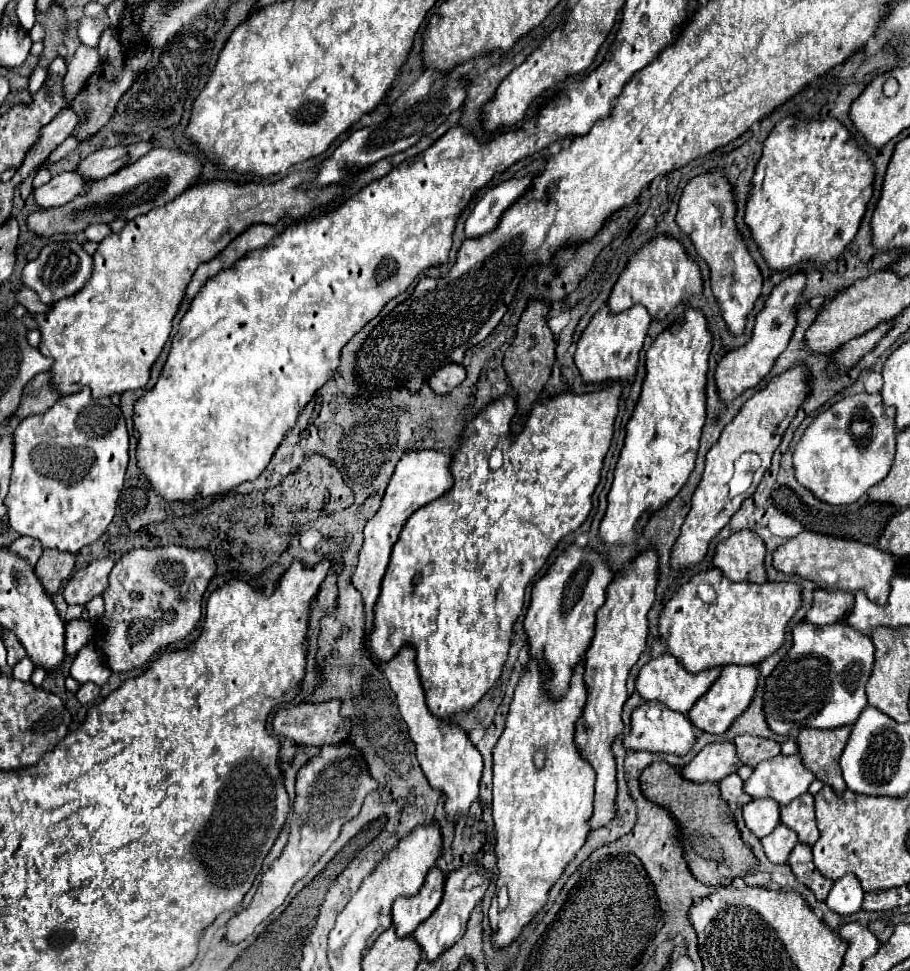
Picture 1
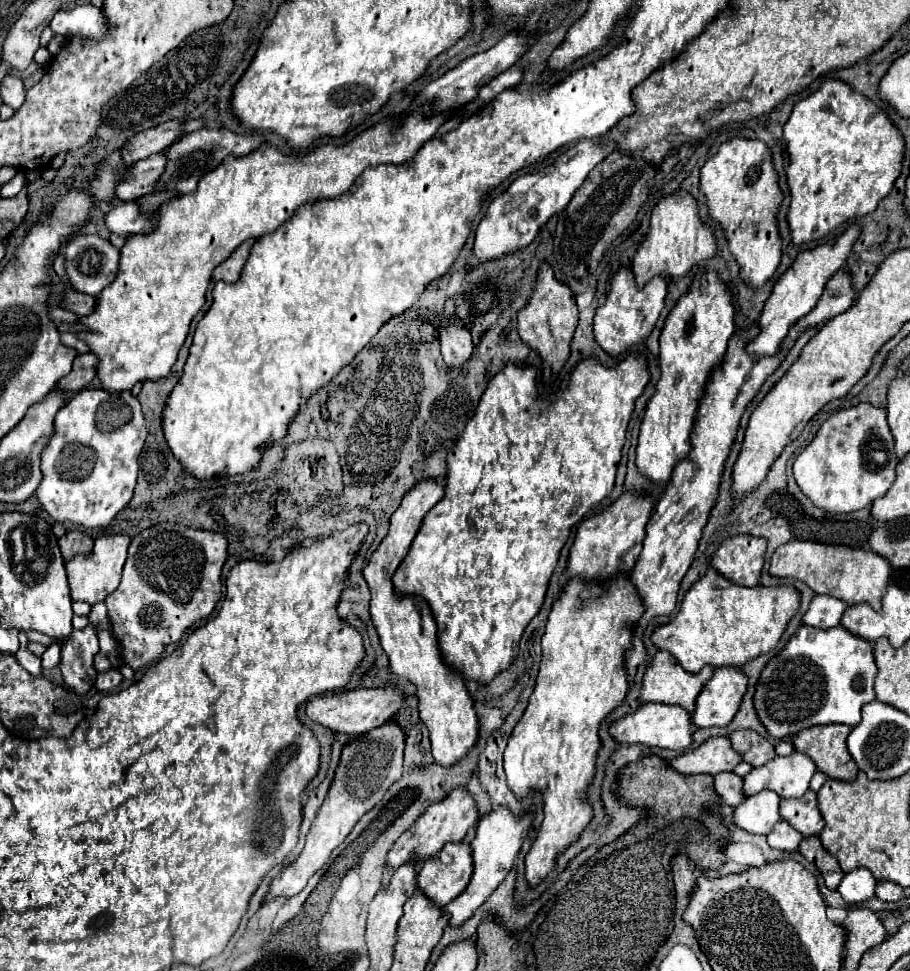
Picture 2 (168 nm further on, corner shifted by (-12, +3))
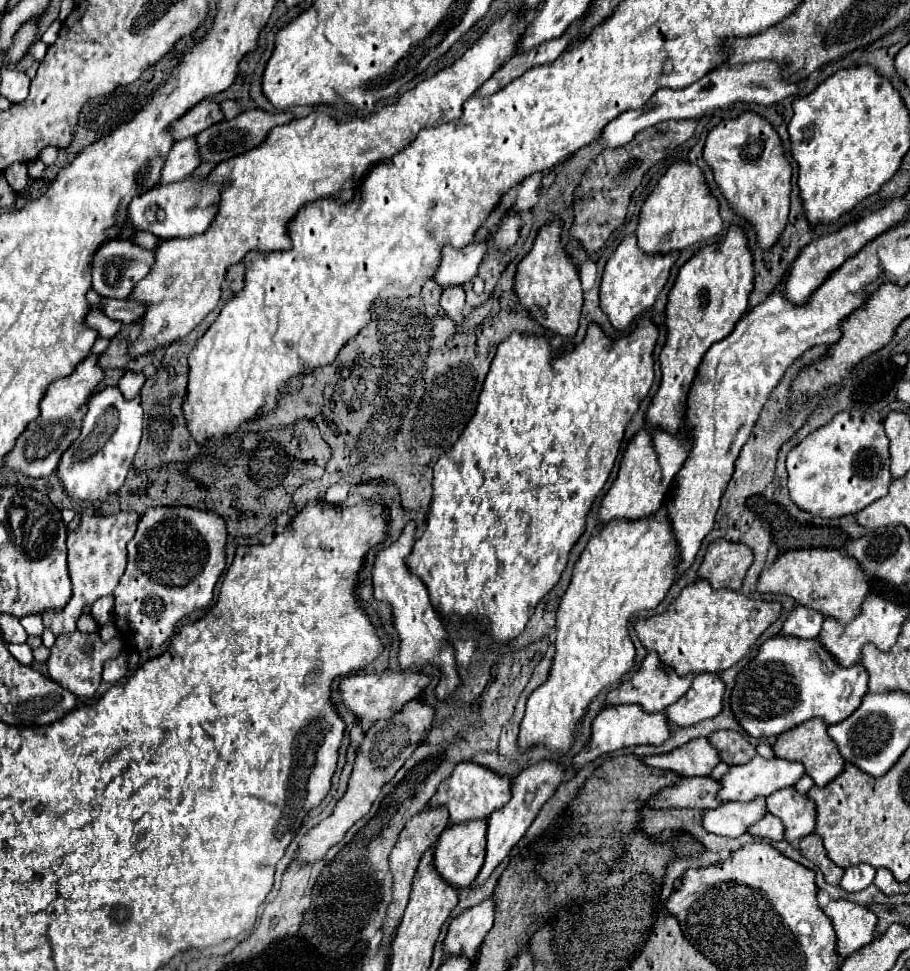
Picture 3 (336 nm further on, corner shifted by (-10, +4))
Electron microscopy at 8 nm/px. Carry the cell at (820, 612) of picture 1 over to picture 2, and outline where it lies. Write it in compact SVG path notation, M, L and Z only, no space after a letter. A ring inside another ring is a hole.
M815 596L807 614L803 616L803 624L813 628L839 626L839 620L847 608L849 604L843 604L843 600L835 600L833 596Z

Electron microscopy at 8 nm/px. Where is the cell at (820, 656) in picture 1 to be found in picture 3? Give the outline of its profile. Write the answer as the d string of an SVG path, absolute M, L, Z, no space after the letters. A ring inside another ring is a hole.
M777 635L765 641L757 657L741 669L729 705L735 719L751 737L769 739L813 717L829 725L839 723L859 707L865 693L867 673L863 665L857 663L843 669L817 639L803 641Z

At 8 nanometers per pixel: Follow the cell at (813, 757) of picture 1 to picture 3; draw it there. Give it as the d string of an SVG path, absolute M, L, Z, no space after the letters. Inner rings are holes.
M809 719L777 737L773 743L773 751L777 757L787 761L799 761L805 767L805 773L815 781L817 787L825 787L831 779L835 779L843 771L843 759L837 751L837 745L827 735L827 725L821 719Z

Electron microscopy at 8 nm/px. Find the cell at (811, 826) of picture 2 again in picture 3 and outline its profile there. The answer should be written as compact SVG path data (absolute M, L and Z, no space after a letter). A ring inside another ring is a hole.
M793 787L771 793L767 797L767 811L783 821L785 841L789 843L813 833L817 815L815 803L807 795L797 793Z

